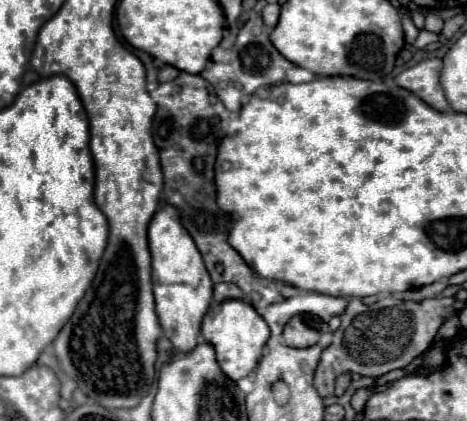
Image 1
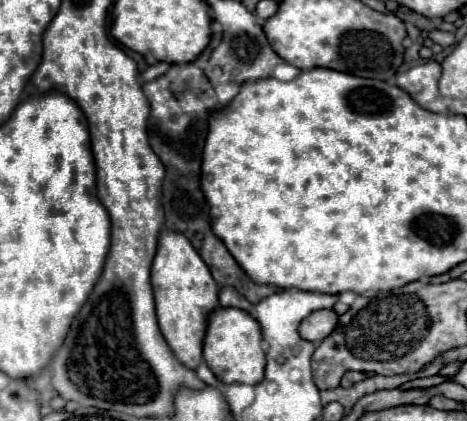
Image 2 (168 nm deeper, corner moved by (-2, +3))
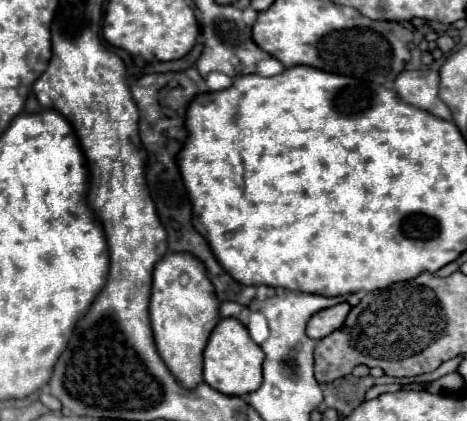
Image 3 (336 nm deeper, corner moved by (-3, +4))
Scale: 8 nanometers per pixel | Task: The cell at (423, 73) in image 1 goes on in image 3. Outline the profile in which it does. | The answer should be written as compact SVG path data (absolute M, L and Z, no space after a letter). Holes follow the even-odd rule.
M433 69L403 71L395 79L393 89L409 105L425 109L435 117L441 117L447 121L451 119L449 107L439 99L439 73L437 71Z

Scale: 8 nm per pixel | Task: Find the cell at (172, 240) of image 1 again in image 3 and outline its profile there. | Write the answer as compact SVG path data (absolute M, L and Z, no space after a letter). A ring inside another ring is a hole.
M167 253L153 271L151 327L159 355L181 385L193 389L203 381L203 349L219 321L219 301L205 265L191 253Z

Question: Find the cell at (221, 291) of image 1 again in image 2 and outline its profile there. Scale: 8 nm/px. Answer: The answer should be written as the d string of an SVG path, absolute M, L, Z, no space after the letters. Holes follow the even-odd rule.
M234 288L220 290L220 306L222 308L240 308L244 312L252 310L252 304L242 294L238 294Z

